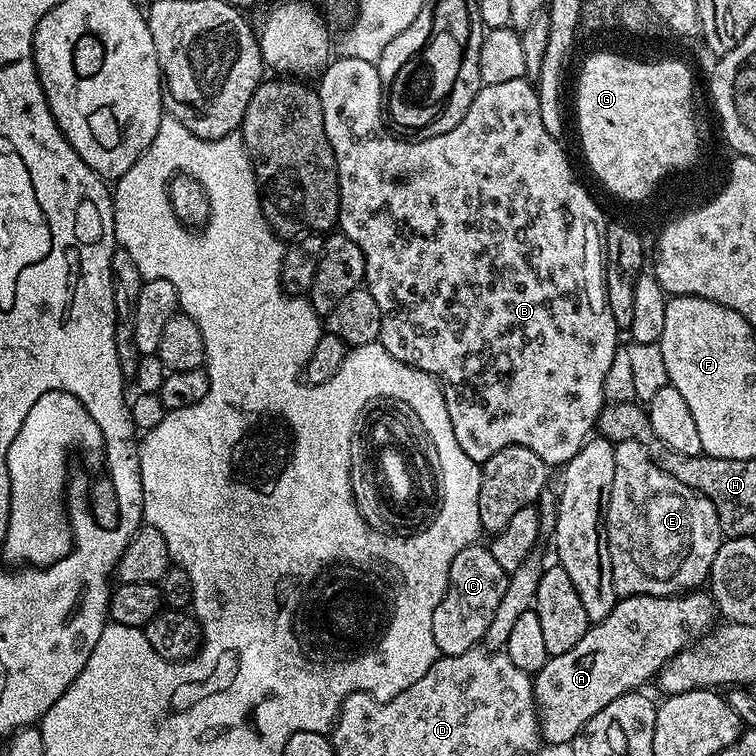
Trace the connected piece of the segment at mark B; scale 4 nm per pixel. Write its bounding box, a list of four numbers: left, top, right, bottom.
[318,56,618,466]

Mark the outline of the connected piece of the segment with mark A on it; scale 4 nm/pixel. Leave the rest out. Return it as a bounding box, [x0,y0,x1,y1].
[532,590,717,745]

